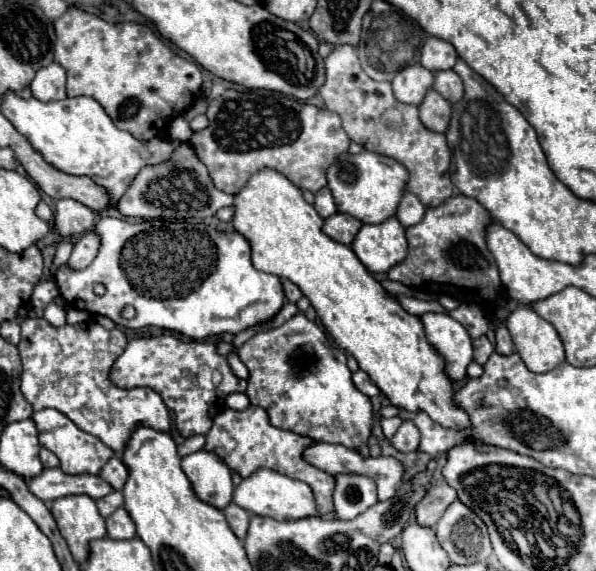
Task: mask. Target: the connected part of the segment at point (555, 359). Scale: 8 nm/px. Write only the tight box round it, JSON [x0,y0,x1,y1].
[506,308,564,372]

